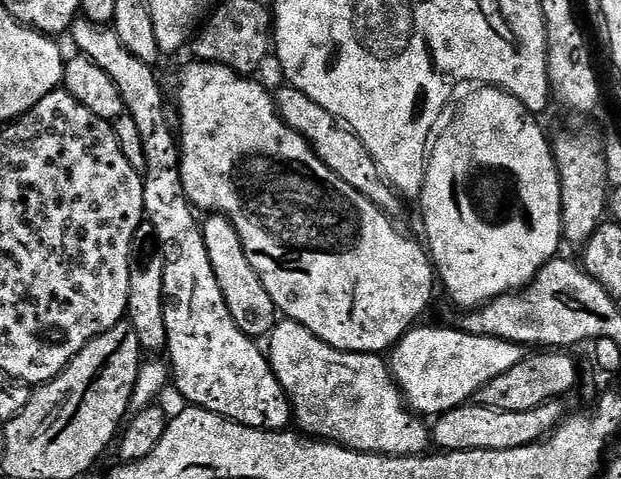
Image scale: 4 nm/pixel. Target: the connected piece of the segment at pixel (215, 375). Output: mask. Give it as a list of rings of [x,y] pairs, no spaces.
[[[73,22],[70,38],[76,41],[81,55],[98,64],[114,84],[118,84],[118,92],[124,101],[126,113],[134,120],[134,128],[142,136],[142,148],[146,151],[146,168],[142,171],[144,180],[144,216],[147,225],[154,231],[154,238],[162,247],[164,256],[164,319],[168,333],[166,347],[167,361],[170,363],[170,378],[176,382],[176,390],[185,399],[185,403],[200,406],[203,410],[214,412],[223,418],[234,420],[243,426],[253,426],[259,430],[287,430],[293,425],[294,415],[292,403],[282,384],[272,371],[272,364],[263,349],[260,350],[253,339],[248,338],[234,324],[230,316],[230,308],[226,308],[222,288],[218,288],[218,280],[214,276],[214,268],[210,268],[210,256],[206,256],[204,231],[201,223],[196,222],[197,211],[189,202],[182,188],[182,172],[180,171],[180,144],[174,126],[168,123],[168,114],[164,111],[164,90],[156,79],[156,70],[142,64],[135,56],[130,56],[126,48],[122,48],[122,40],[118,40],[116,31],[99,22]]]

